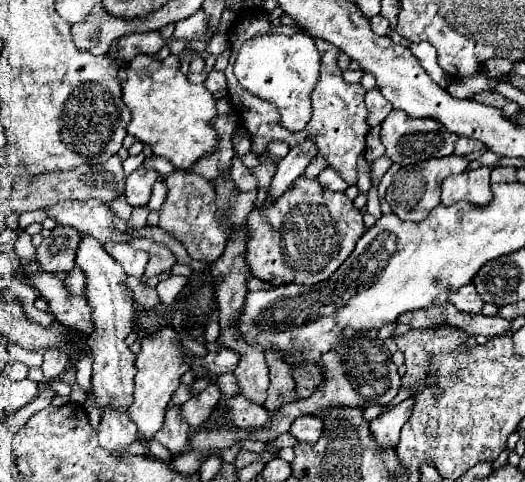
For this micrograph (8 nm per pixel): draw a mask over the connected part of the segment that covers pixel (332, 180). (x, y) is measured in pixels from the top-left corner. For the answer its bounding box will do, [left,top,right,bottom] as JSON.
[316,167,348,191]

